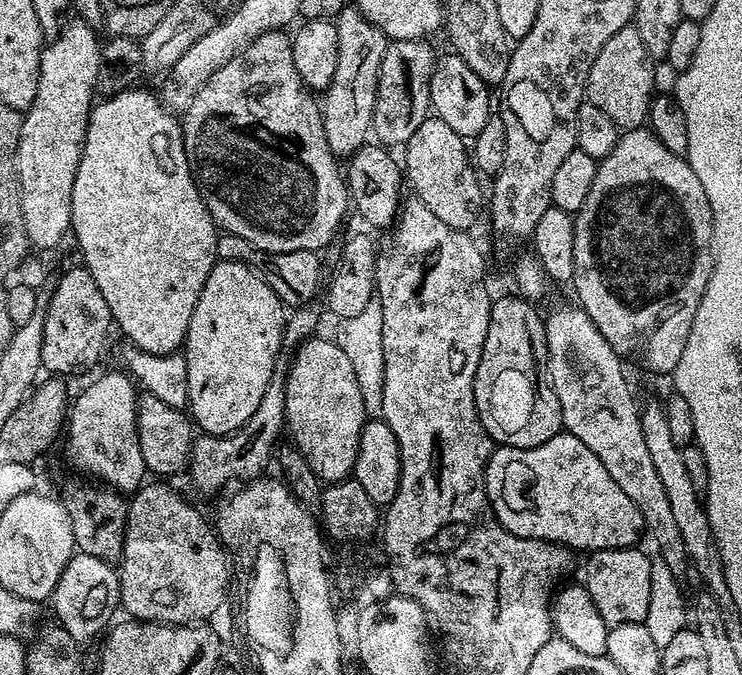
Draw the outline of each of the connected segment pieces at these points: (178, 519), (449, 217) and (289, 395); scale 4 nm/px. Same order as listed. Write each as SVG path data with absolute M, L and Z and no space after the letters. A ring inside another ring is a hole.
M164 482L145 483L131 497L128 521L124 531L124 553L118 561L120 573L120 602L131 619L145 620L151 624L199 624L216 612L228 588L229 553L215 527L182 497L171 492Z
M435 118L426 119L422 122L418 130L414 131L407 144L403 145L404 160L402 156L402 168L406 173L406 180L412 183L411 191L438 217L441 222L446 222L446 226L459 228L461 230L472 230L476 224L476 219L480 216L480 207L485 207L486 192L480 189L482 183L478 175L469 152L466 147L465 137L454 134L446 122Z
M332 338L316 339L305 340L291 357L285 386L284 419L287 435L292 435L289 436L291 443L304 455L306 462L310 462L310 470L314 470L314 474L322 482L335 482L349 479L353 475L358 458L358 442L366 423L366 401L345 351L340 350Z

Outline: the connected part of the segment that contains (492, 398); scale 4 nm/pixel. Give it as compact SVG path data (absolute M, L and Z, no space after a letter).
M519 294L493 299L490 326L482 346L482 358L474 374L474 402L482 426L497 445L505 448L533 448L550 442L564 427L562 406L548 378L548 347L544 333L544 316L537 305Z

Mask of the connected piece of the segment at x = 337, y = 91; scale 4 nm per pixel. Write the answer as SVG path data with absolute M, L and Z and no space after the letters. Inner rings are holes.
M355 6L345 7L334 23L338 30L338 66L334 69L330 86L323 89L320 113L324 119L326 142L332 155L337 158L350 158L370 140L379 67L382 66L389 39L381 28L371 24Z

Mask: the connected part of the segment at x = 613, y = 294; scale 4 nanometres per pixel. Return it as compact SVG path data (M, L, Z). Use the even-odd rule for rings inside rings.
M648 126L625 131L617 139L614 150L599 161L594 174L594 186L590 186L590 194L586 194L586 202L582 202L582 210L574 214L574 274L571 287L576 287L575 299L584 313L598 326L602 338L610 342L610 346L625 361L633 360L652 372L670 374L678 366L678 358L682 358L682 350L686 350L686 338L690 338L690 326L694 322L694 314L698 310L698 302L704 299L704 290L712 277L712 211L710 202L706 202L706 190L702 190L702 182L698 182L698 174L688 164L687 159L671 153L656 137Z

